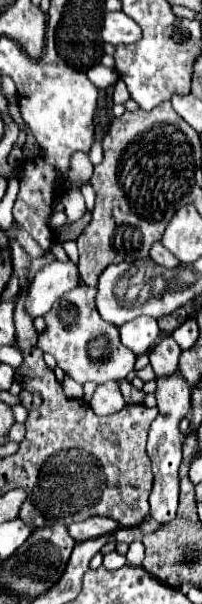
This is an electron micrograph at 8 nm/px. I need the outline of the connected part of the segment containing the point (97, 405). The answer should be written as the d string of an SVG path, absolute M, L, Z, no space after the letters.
M107 381L107 383L99 385L95 389L95 395L93 395L89 405L97 415L111 415L111 413L121 411L125 407L125 401L123 401L123 395L119 391L119 383Z

